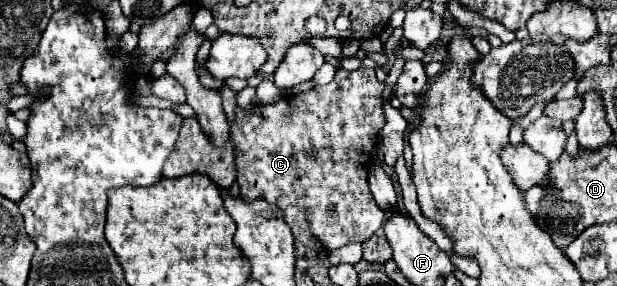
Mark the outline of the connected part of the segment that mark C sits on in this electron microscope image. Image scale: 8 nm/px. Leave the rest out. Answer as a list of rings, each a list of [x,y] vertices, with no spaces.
[[[337,70],[335,78],[325,86],[315,86],[297,96],[289,96],[269,106],[255,106],[253,112],[237,108],[231,126],[231,140],[237,148],[237,182],[245,200],[263,196],[269,204],[285,210],[291,204],[311,208],[311,232],[327,250],[341,248],[351,242],[365,242],[379,232],[385,212],[377,206],[369,184],[367,170],[377,144],[377,132],[385,124],[381,110],[383,84],[375,78],[375,70]]]

